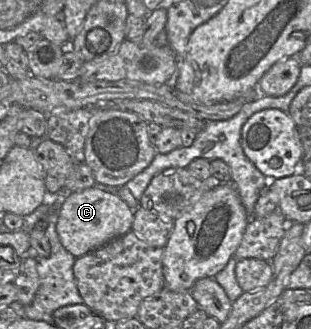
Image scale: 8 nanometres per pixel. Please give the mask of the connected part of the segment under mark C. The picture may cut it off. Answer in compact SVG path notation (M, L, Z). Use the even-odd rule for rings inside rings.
M97 186L67 196L59 210L56 231L63 247L79 258L131 231L134 212L115 192Z

